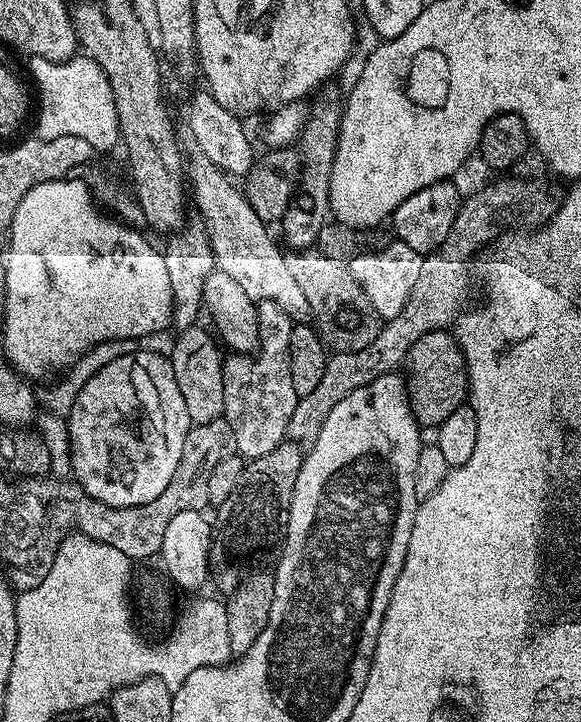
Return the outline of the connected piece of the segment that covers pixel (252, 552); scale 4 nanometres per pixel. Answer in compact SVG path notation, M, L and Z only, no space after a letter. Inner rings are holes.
M285 442L278 445L274 450L270 450L270 454L262 454L258 458L248 460L245 468L241 470L240 477L236 480L236 489L225 498L220 504L220 509L216 512L216 520L214 516L214 527L212 529L212 545L210 546L210 558L208 559L208 575L210 577L211 587L216 587L223 594L231 594L238 590L238 586L243 582L245 576L248 575L253 566L264 566L269 562L275 561L282 551L284 535L288 533L288 519L290 518L290 506L294 498L294 482L298 482L298 470L304 465L305 453L302 451L301 445L291 442Z

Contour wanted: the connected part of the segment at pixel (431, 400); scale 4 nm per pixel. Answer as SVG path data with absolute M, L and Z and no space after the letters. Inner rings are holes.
M441 330L422 334L414 346L410 346L406 361L406 387L408 390L408 403L412 406L412 415L417 424L425 429L432 430L454 410L465 407L468 394L468 371L464 365L464 355L460 343L456 341L451 331Z

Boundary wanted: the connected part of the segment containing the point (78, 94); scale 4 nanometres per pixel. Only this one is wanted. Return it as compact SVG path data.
M77 54L70 60L47 60L41 56L27 61L40 91L40 117L36 128L45 140L73 136L86 138L93 150L121 143L120 119L108 76L90 57Z

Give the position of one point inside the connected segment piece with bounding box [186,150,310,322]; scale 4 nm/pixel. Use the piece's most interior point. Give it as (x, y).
(243, 247)

